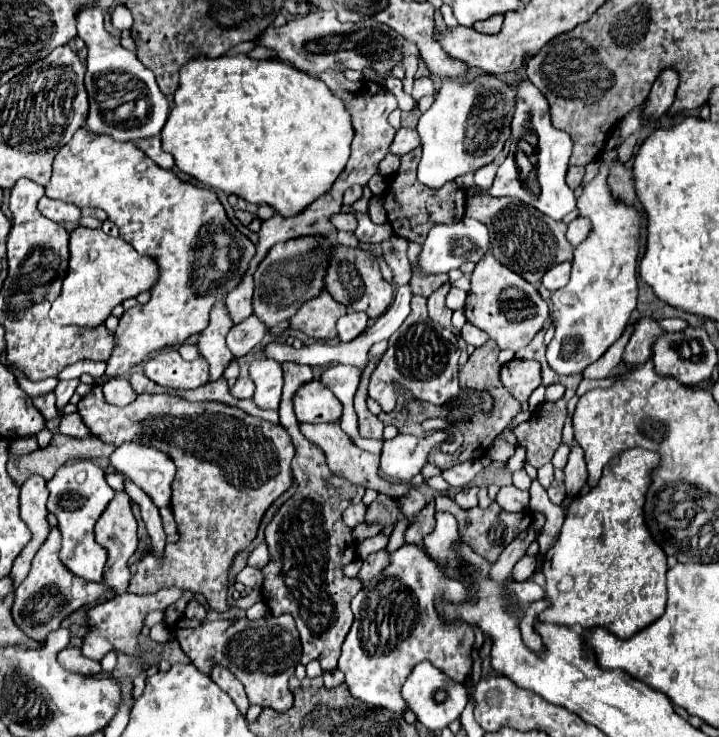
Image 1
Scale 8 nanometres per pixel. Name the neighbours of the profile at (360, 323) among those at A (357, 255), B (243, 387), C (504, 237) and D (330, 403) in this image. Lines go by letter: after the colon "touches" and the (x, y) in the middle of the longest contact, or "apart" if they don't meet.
A: touches (360, 311)
B: apart
C: apart
D: apart

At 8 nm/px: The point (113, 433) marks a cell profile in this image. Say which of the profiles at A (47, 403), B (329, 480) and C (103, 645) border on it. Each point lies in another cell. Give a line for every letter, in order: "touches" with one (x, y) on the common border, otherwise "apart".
A: apart
B: touches (293, 448)
C: touches (154, 592)

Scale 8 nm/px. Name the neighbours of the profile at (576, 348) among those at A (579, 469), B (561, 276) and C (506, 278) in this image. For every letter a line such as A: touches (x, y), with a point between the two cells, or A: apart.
A: apart
B: touches (568, 280)
C: touches (550, 311)

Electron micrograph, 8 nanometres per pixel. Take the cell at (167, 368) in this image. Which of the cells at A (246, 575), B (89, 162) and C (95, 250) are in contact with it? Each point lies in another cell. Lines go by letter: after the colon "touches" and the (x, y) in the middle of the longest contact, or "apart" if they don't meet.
A: apart
B: touches (162, 350)
C: apart

